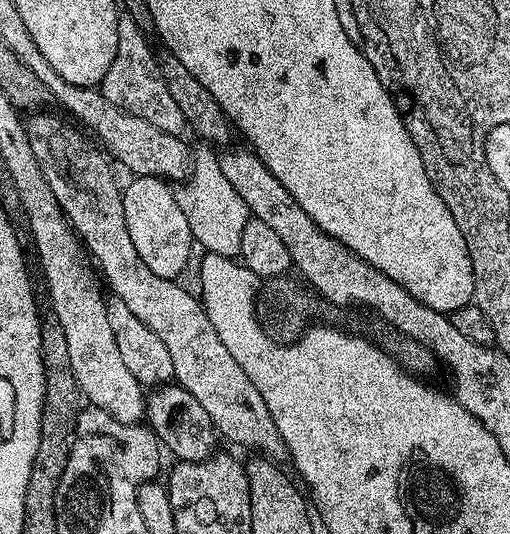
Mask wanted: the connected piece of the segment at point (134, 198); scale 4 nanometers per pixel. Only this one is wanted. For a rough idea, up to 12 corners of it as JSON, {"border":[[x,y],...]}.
{"border":[[136,176],[122,190],[134,250],[177,279],[192,231],[169,183]]}

